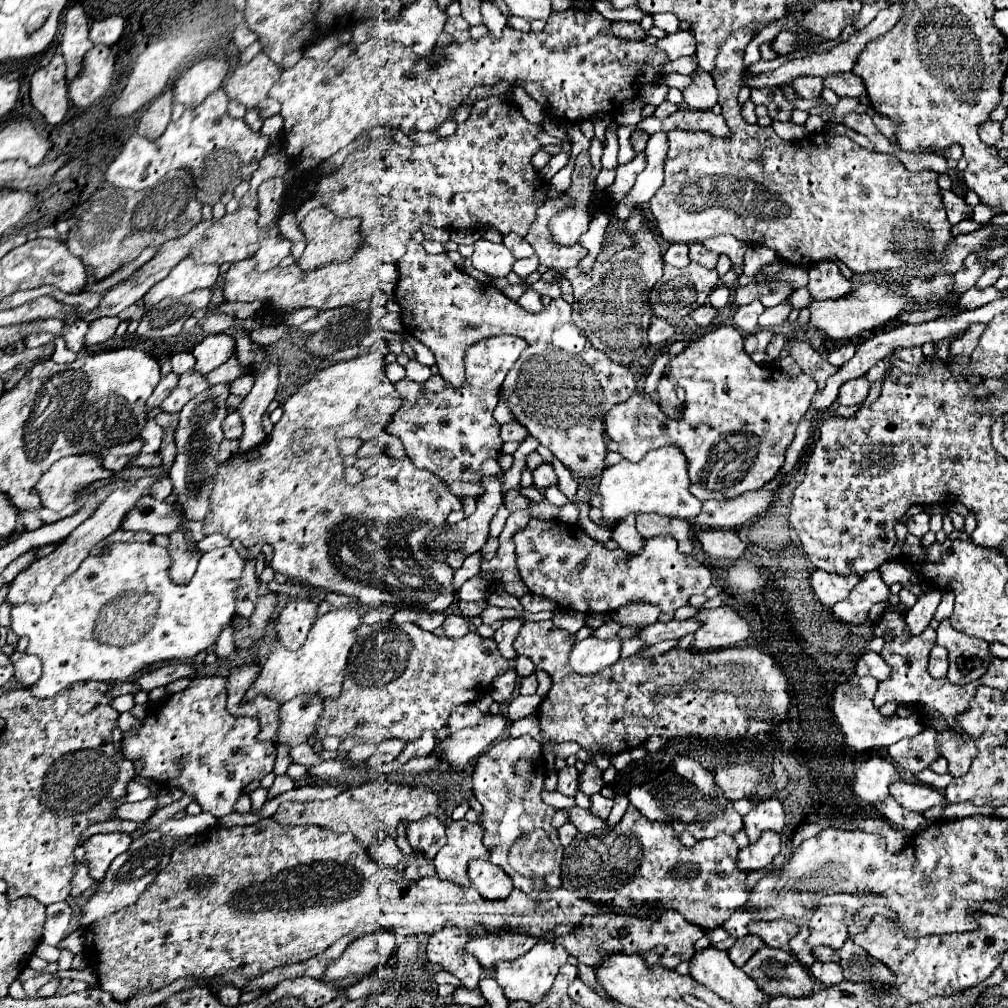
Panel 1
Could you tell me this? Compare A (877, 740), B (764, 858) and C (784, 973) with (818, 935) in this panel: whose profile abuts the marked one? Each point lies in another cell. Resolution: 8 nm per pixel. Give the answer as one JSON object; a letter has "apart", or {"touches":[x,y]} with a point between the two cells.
{"A":"apart","B":"apart","C":"apart"}

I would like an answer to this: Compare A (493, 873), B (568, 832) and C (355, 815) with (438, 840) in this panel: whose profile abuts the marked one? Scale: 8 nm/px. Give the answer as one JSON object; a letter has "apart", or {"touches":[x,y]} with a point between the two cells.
{"A":"apart","B":"apart","C":{"touches":[421,818]}}

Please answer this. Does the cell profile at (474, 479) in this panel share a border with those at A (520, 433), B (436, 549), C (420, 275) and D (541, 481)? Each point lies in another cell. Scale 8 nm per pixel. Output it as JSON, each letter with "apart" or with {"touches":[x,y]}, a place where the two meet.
{"A":{"touches":[499,434]},"B":{"touches":[483,485]},"C":{"touches":[476,342]},"D":"apart"}

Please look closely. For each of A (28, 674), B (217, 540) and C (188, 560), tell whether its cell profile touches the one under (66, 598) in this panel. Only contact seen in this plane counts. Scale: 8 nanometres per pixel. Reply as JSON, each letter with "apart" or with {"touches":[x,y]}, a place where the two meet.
{"A":{"touches":[40,666]},"B":{"touches":[216,548]},"C":{"touches":[171,565]}}

